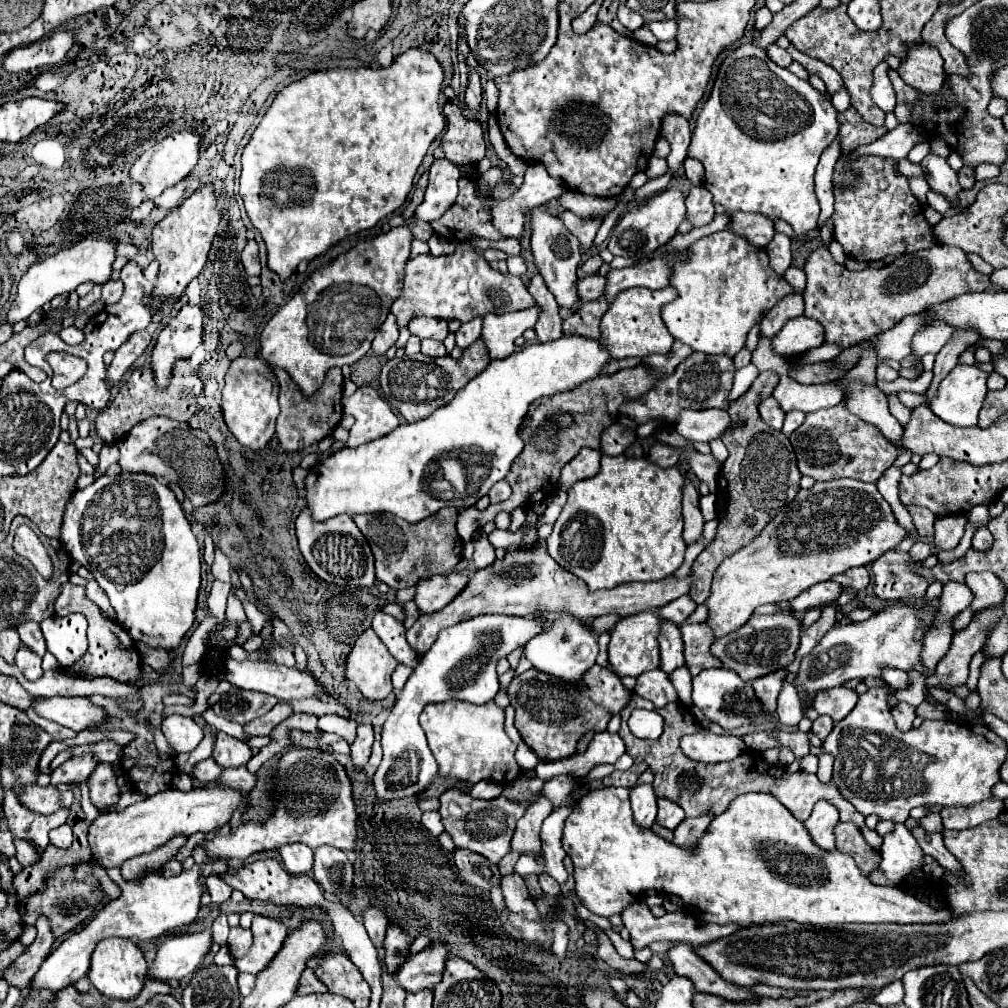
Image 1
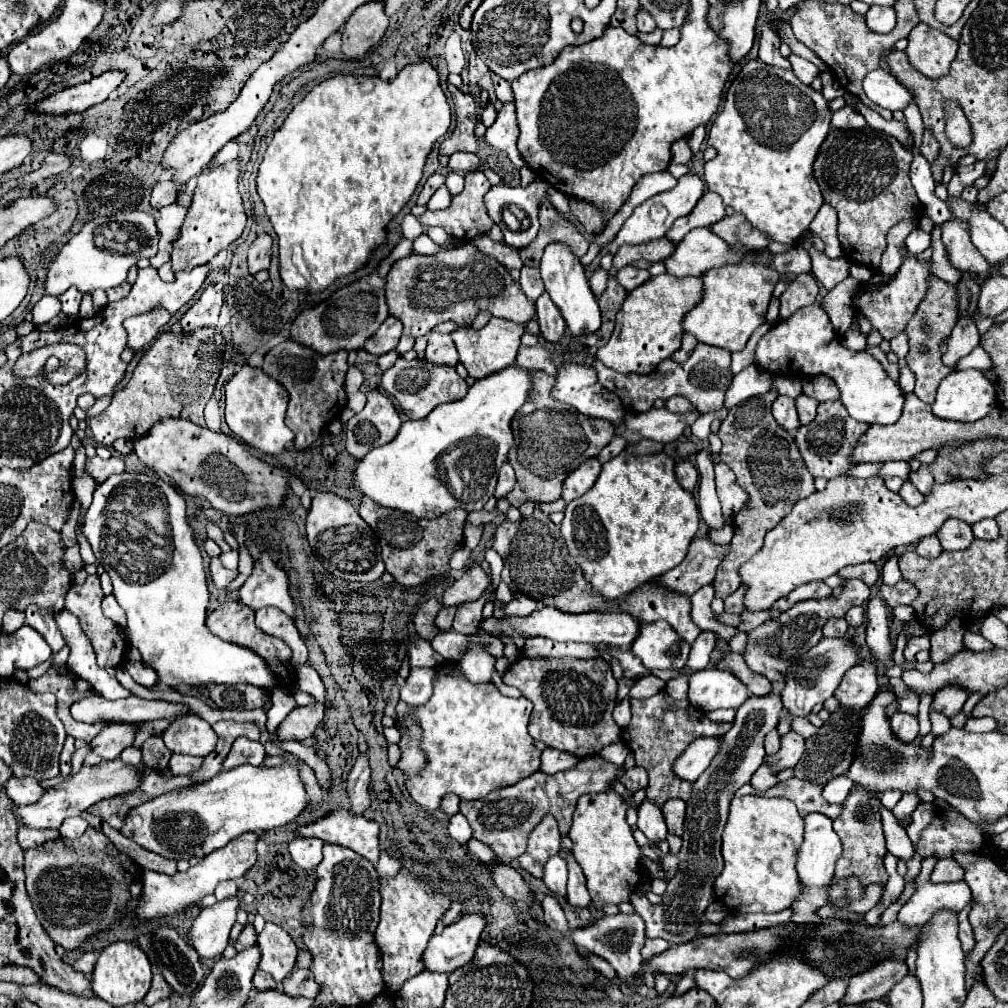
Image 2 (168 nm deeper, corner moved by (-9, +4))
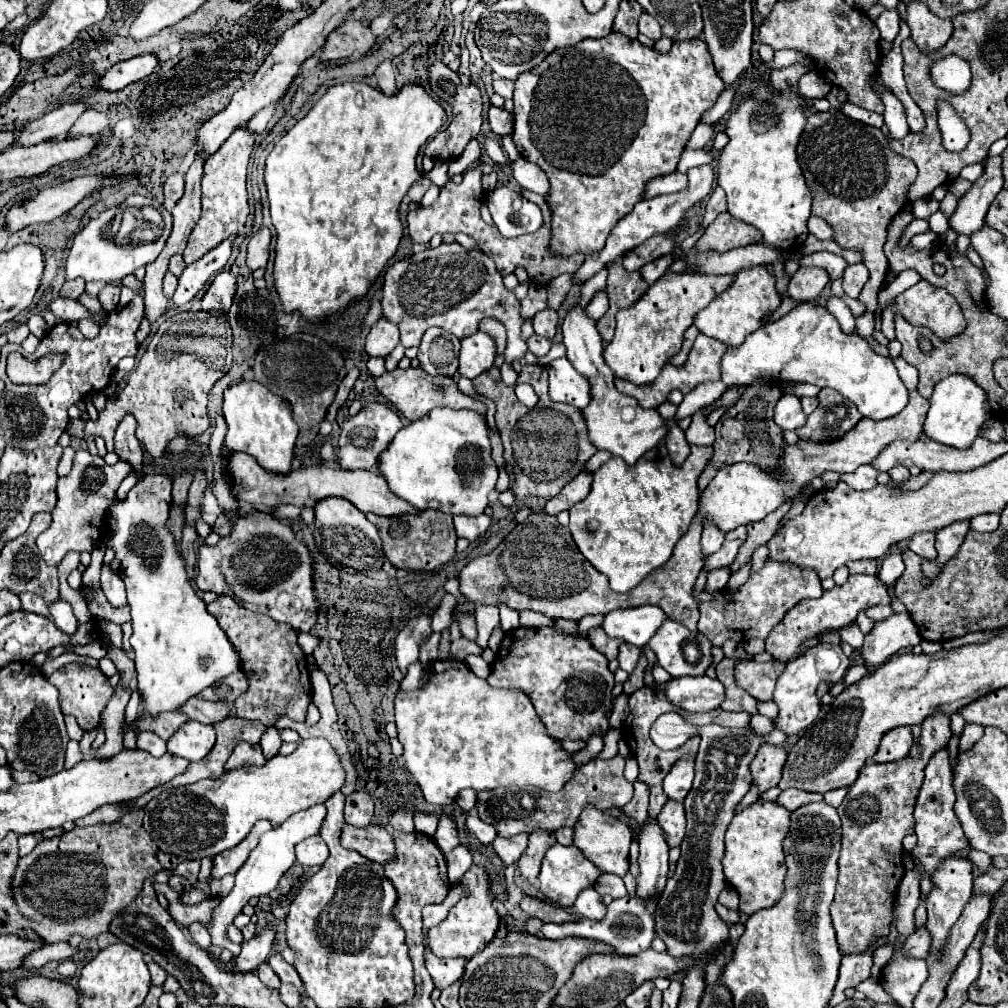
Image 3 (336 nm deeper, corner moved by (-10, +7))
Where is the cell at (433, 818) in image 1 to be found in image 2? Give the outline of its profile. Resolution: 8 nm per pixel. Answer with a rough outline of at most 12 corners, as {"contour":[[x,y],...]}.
{"contour":[[456,813],[448,821],[448,835],[466,843],[472,829],[464,815]]}

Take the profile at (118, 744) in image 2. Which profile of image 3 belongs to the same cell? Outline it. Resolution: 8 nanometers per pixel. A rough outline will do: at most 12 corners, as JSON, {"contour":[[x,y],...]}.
{"contour":[[183,712],[141,718],[137,728],[149,728],[169,740],[189,718]]}

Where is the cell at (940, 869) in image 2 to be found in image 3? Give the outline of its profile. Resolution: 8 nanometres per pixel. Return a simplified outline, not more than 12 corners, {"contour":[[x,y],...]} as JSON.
{"contour":[[971,850],[973,864],[985,874],[993,858],[985,852]]}

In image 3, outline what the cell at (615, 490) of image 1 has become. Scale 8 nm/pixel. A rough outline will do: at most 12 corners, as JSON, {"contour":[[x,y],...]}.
{"contour":[[713,446],[621,458],[575,504],[581,554],[629,592],[697,508]]}

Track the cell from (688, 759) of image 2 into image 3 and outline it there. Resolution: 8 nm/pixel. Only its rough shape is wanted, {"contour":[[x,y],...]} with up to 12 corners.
{"contour":[[693,758],[679,760],[665,776],[669,800],[683,802],[693,782]]}

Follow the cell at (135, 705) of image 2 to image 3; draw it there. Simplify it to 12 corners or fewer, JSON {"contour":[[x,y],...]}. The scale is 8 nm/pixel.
{"contour":[[189,698],[181,708],[191,720],[217,724],[229,718],[229,706]]}

